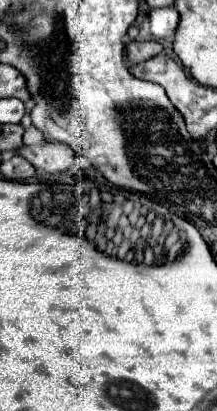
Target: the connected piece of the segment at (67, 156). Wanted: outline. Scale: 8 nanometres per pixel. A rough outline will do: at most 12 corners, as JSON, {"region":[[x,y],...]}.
{"region":[[63,144],[19,150],[37,170],[55,174],[73,166],[73,150]]}

